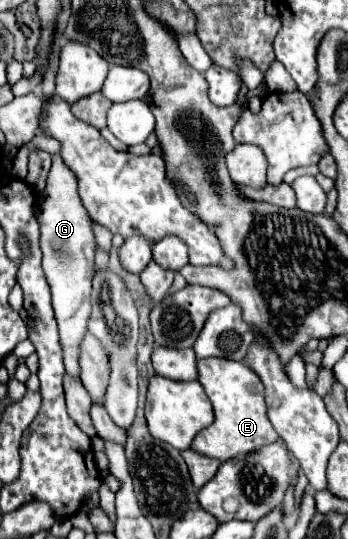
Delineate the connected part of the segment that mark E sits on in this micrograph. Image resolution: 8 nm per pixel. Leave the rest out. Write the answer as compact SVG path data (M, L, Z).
M206 358L198 360L198 382L204 386L216 418L210 426L206 426L194 436L190 446L194 452L224 462L228 458L234 458L238 454L248 454L256 448L262 448L278 440L276 430L272 428L266 416L264 386L260 384L256 372L246 368L242 362Z

